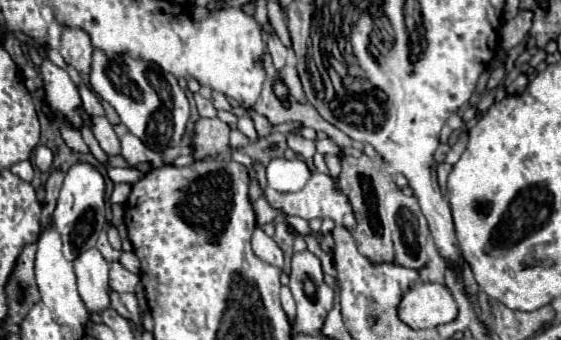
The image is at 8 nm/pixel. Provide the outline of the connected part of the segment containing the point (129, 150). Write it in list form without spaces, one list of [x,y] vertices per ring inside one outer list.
[[[126,133],[122,137],[122,157],[130,163],[130,165],[138,165],[138,163],[150,163],[152,169],[162,167],[162,155],[154,153],[152,149],[144,147],[144,143],[140,139],[136,139],[132,133]]]

